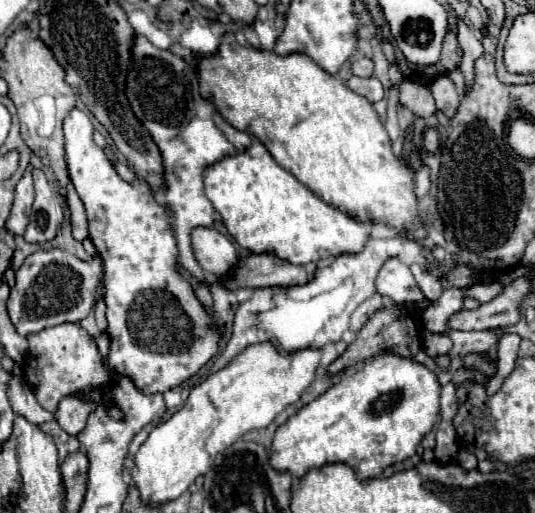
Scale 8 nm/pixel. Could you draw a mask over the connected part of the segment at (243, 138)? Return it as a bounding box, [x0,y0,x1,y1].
[213,112,251,152]

